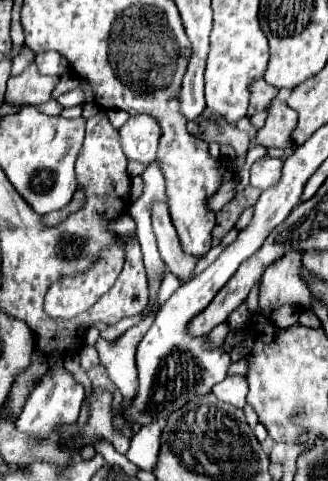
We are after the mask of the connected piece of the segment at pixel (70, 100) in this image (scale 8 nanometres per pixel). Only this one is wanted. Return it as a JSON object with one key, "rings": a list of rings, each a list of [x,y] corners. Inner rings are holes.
{"rings":[[[75,88],[75,90],[71,90],[71,92],[65,92],[63,96],[57,98],[57,102],[59,102],[61,106],[65,106],[65,108],[75,106],[75,104],[81,104],[81,102],[85,102],[83,90],[81,90],[81,88]]]}

